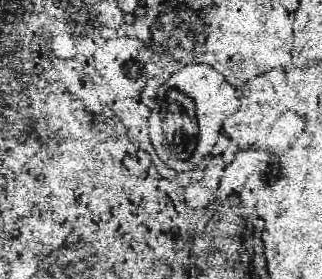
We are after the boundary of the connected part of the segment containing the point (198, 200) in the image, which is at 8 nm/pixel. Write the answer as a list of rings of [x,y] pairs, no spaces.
[[[190,182],[190,184],[184,188],[184,198],[186,198],[186,202],[188,202],[194,210],[202,210],[204,206],[210,204],[212,192],[210,192],[208,188],[204,188],[202,182]]]

